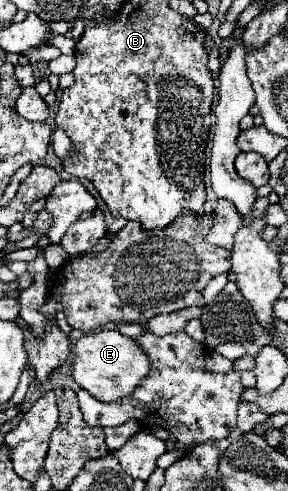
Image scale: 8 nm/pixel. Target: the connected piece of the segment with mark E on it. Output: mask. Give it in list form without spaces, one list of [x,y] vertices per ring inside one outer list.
[[[117,329],[87,333],[75,343],[73,379],[99,401],[119,401],[129,397],[141,379],[151,371],[149,355],[137,345],[133,337],[121,335]]]

